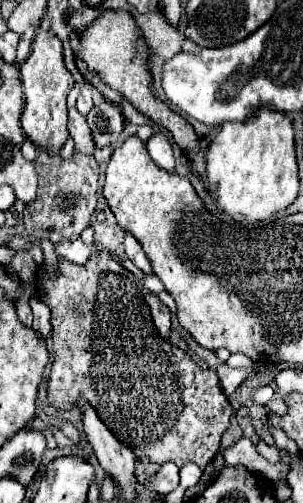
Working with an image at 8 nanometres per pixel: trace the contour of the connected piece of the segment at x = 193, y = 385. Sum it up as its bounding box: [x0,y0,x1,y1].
[38,250,232,468]

